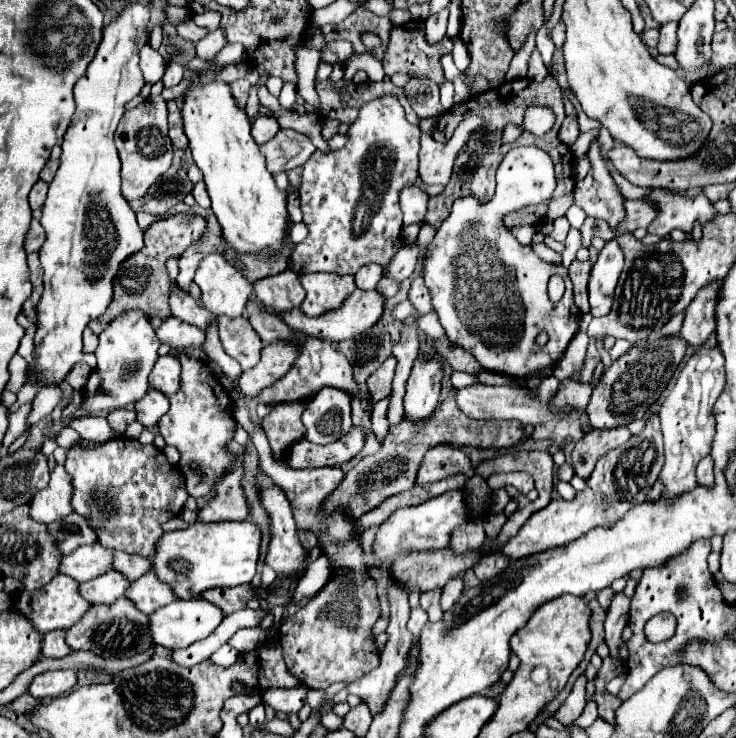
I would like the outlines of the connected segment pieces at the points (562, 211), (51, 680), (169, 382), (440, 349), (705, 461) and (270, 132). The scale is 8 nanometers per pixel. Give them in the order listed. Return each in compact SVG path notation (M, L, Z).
M564 195L564 197L554 197L552 201L550 201L550 209L548 209L548 221L554 221L554 219L558 219L558 217L562 217L562 215L566 215L566 211L568 211L568 207L574 203L574 199L572 199L572 195Z
M60 669L60 671L46 671L36 675L28 693L36 699L52 699L64 693L70 693L76 685L76 671L74 669Z
M172 355L158 357L158 361L148 377L148 383L152 389L158 389L166 395L176 393L180 387L180 363L178 363L178 359Z
M446 337L436 339L434 341L434 349L446 363L450 363L450 367L454 371L466 371L466 373L474 373L474 375L482 371L482 365L468 351L464 351L462 347L454 347L452 349L450 341Z
M706 455L706 457L700 459L700 463L698 463L698 467L696 467L698 483L700 483L700 485L712 483L712 475L714 475L714 471L712 471L712 459Z
M258 117L254 123L252 123L252 137L258 145L270 141L276 131L280 131L280 125L276 119L268 119L268 117Z

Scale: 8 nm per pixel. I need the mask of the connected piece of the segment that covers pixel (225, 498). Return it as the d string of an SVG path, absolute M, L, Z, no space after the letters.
M236 463L220 487L216 487L216 497L198 513L200 521L240 521L248 519L250 507L242 489L244 467Z

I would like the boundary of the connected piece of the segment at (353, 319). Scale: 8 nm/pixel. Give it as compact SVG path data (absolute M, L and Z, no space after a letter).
M356 289L346 301L344 301L344 307L340 307L340 311L332 311L332 315L320 315L320 319L308 319L306 315L300 315L300 309L294 309L294 311L286 311L282 313L282 319L288 327L300 331L300 333L306 333L310 337L318 337L318 339L328 339L328 341L344 341L344 339L350 339L358 333L364 333L368 329L372 329L380 319L382 319L382 313L384 313L384 305L386 305L386 297L382 293L378 293L376 289L374 291L360 291Z

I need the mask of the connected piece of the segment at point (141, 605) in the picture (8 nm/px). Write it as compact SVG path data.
M148 571L144 577L130 583L126 597L132 599L140 611L150 615L152 611L174 601L174 591L168 583L162 583L154 571Z

